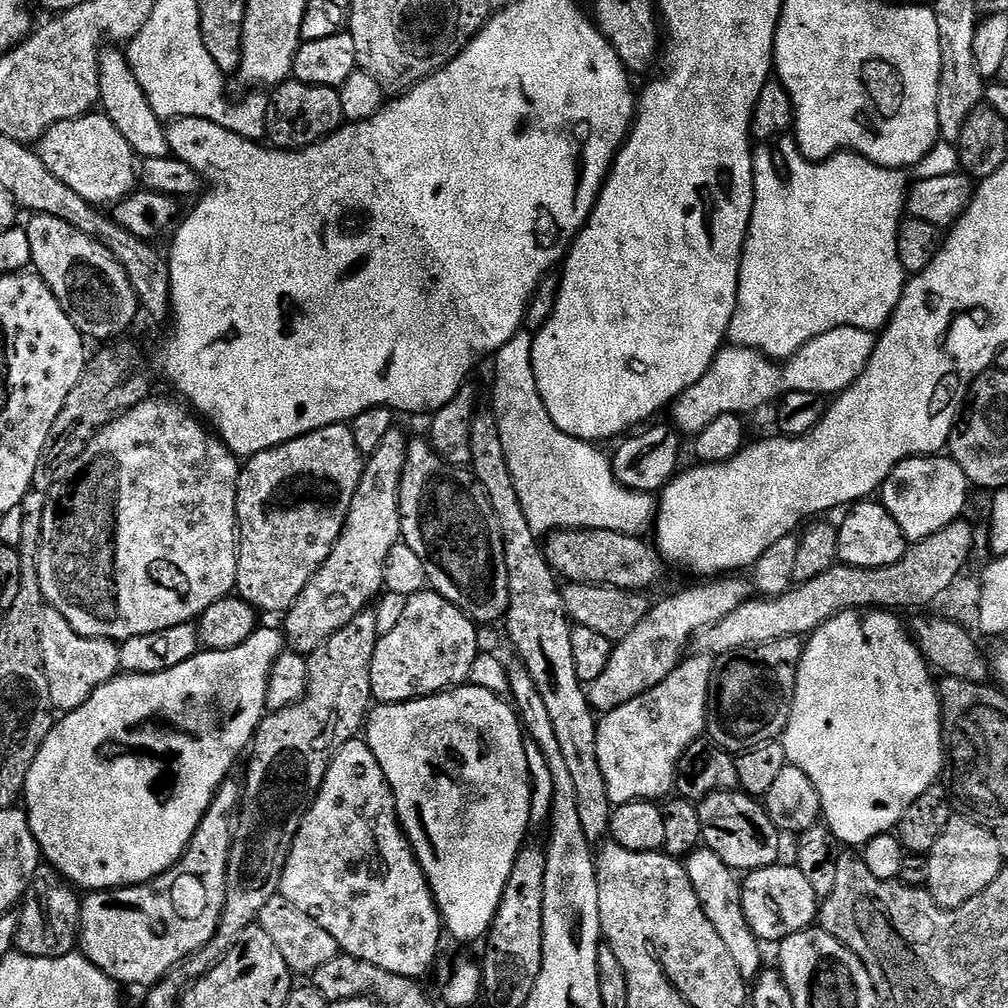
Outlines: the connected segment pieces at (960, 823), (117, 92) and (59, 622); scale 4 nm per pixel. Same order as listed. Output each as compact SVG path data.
M963 814L953 815L952 821L942 830L942 838L934 842L932 851L927 853L930 862L930 878L926 885L928 893L943 908L957 908L970 898L982 894L994 878L1006 866L1006 858L1002 854L1002 846L998 846L998 838L989 828L985 828L977 820L969 820Z
M116 48L105 49L99 62L99 94L101 109L141 159L162 158L171 155L167 129L154 114L145 92L134 78L127 55Z
M57 612L47 613L46 627L40 633L40 649L50 686L52 707L60 714L73 712L82 706L82 702L90 699L94 690L115 680L120 672L120 644L117 641L86 638L73 630L66 618Z

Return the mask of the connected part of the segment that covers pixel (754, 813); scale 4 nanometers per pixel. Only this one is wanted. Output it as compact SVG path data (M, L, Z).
M715 792L697 805L701 822L701 843L718 854L736 872L756 871L779 861L781 833L766 814L763 805L747 793Z

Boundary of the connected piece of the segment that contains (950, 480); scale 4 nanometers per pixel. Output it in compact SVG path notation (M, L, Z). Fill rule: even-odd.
M933 454L901 460L892 469L892 473L884 479L878 496L884 509L890 514L890 518L894 518L894 522L898 522L898 526L902 526L904 537L910 542L915 542L930 538L930 534L938 534L938 530L942 530L955 520L961 519L965 515L964 507L968 504L968 491L970 491L970 485L966 474L962 474L962 466L958 466L947 455Z

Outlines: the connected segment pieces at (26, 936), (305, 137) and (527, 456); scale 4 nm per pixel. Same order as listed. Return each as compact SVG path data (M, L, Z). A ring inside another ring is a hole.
M41 866L30 882L28 895L18 908L20 921L15 951L34 958L62 958L73 955L77 951L80 938L80 902L77 889L55 868Z
M289 78L283 84L275 85L271 89L272 96L267 97L268 109L266 110L266 130L264 135L267 143L274 148L285 150L295 150L305 148L311 144L316 144L320 140L325 140L330 134L334 134L345 123L342 114L342 98L339 91L326 86L310 86L306 82Z
M521 330L502 346L496 360L496 381L492 384L490 407L496 414L498 434L502 434L502 450L506 450L506 462L514 478L514 490L518 490L518 502L526 510L526 522L538 534L551 534L566 528L597 528L614 530L627 536L640 536L653 527L658 504L649 493L623 488L612 473L612 461L599 452L595 443L579 440L554 426L554 418L546 410L538 394L532 361L533 333Z

